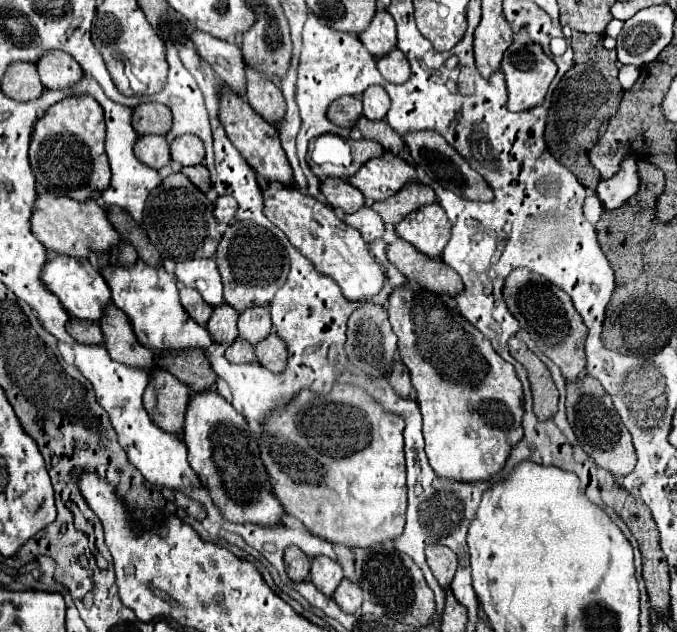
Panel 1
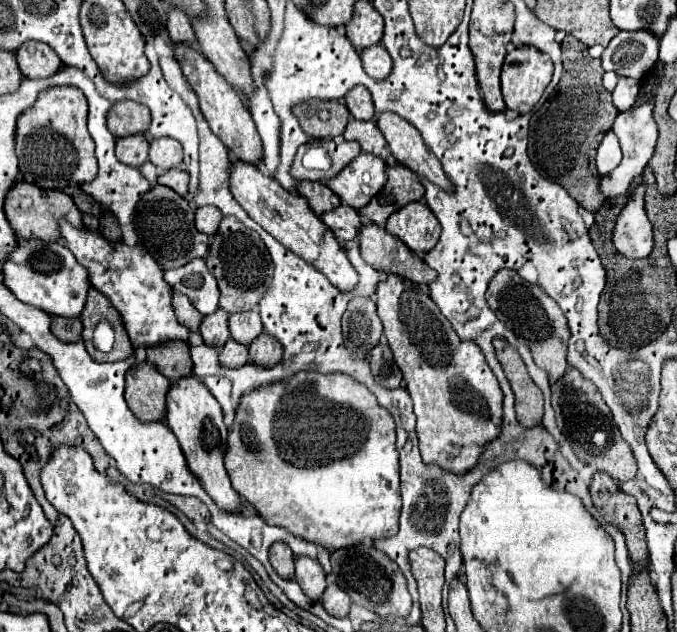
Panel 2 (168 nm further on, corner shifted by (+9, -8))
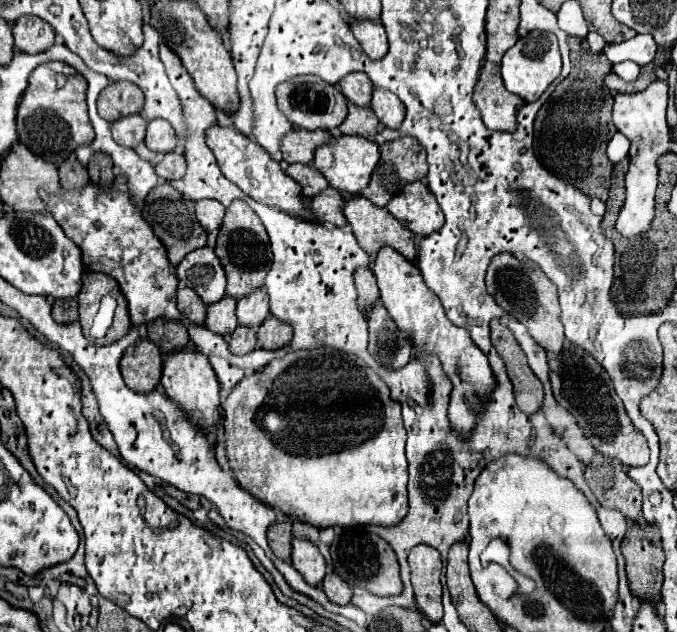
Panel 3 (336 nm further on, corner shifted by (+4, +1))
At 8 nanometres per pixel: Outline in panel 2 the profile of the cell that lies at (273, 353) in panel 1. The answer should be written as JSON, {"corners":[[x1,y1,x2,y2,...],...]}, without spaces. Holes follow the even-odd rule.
{"corners":[[261,333,251,345,249,345,249,357,253,359,255,365,261,365,261,367,273,367,281,361,281,355,283,355,283,345,267,335,267,333]]}

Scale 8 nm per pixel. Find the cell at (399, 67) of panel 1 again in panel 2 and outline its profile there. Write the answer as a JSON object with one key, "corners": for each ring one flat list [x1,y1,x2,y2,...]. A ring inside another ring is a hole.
{"corners":[[377,43,375,47,367,47,359,55,363,61,365,73,369,77,373,77,375,81,381,81,391,73,391,57,383,45]]}

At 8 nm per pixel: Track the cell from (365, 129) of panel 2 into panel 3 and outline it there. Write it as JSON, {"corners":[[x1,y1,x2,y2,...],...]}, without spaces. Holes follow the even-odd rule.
{"corners":[[350,104,346,120,340,124,340,132,346,136,362,136,366,140,374,140,378,134,378,118,370,106,360,108]]}

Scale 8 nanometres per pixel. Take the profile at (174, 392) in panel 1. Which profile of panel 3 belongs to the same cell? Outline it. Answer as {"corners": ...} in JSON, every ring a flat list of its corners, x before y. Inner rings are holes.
{"corners":[[140,340,124,352,120,360,120,370,130,390,138,394,148,394,158,386,162,378,162,354,152,342]]}

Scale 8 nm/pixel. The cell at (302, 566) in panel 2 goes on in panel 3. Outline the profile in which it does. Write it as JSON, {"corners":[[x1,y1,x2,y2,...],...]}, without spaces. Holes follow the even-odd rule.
{"corners":[[292,540,292,566,304,576,310,586,322,584,326,562,320,550,310,540]]}

